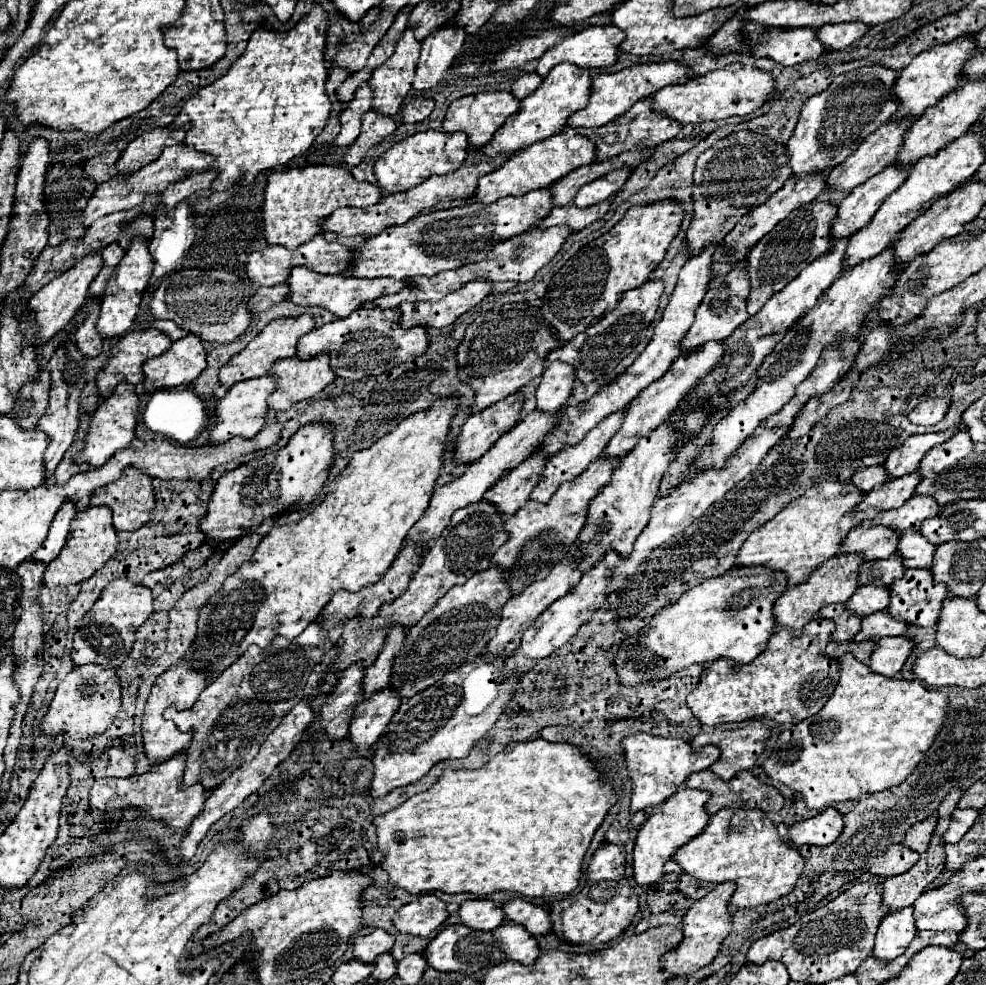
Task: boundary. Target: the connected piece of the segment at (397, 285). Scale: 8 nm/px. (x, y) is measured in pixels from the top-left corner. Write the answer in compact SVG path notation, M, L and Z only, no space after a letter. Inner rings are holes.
M293 267L293 271L289 271L287 285L289 285L287 301L301 307L323 307L337 317L347 317L365 301L373 301L381 295L391 295L391 293L401 291L407 285L407 281L397 281L389 277L357 279L357 277L343 277L343 275L321 275L321 273L313 273L307 267Z

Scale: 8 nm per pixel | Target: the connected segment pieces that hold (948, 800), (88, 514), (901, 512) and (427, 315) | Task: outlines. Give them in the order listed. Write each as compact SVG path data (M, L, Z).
M957 789L957 791L949 791L949 795L943 799L941 807L939 807L939 817L937 817L937 827L931 835L931 841L929 841L929 847L925 853L921 853L919 861L905 873L901 875L895 875L895 877L885 877L885 879L879 879L881 883L881 901L883 901L883 907L887 907L891 913L893 911L901 911L905 907L911 907L915 903L917 897L921 897L921 893L925 893L925 889L929 887L929 883L941 873L941 867L945 863L945 851L943 851L943 833L947 831L947 825L949 825L949 819L951 819L951 813L953 809L957 807L959 799L963 795L963 789Z
M99 505L99 507L89 507L85 511L77 511L71 521L71 533L67 537L67 543L61 549L61 553L47 565L43 583L53 589L53 587L67 587L67 585L81 583L81 581L89 579L97 569L101 569L105 565L105 561L109 557L115 555L117 543L119 541L117 541L115 529L111 525L109 507Z
M913 495L905 501L903 507L879 513L871 523L893 527L893 531L919 531L921 523L939 513L939 505L931 497Z
M473 281L461 287L459 291L453 291L445 295L445 299L429 303L403 303L401 305L401 327L411 329L411 327L447 327L451 325L459 315L467 313L471 307L481 303L487 295L491 293L491 283L489 281Z

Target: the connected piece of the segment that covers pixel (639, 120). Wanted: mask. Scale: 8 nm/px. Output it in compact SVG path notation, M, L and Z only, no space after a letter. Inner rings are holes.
M643 99L639 103L635 103L627 115L621 115L621 119L613 119L613 123L607 123L605 127L599 129L585 129L583 135L589 137L595 143L595 151L597 151L597 159L609 159L615 155L621 155L625 151L647 151L647 149L655 149L657 145L661 145L667 139L673 139L677 133L681 131L681 123L667 119L665 115L655 115L651 111L651 99Z

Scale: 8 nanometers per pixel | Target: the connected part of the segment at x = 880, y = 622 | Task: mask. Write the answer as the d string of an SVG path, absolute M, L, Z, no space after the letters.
M877 611L873 615L867 615L861 619L861 629L853 637L855 641L877 641L881 637L889 635L903 635L905 633L905 621L897 621L887 615L887 611Z

